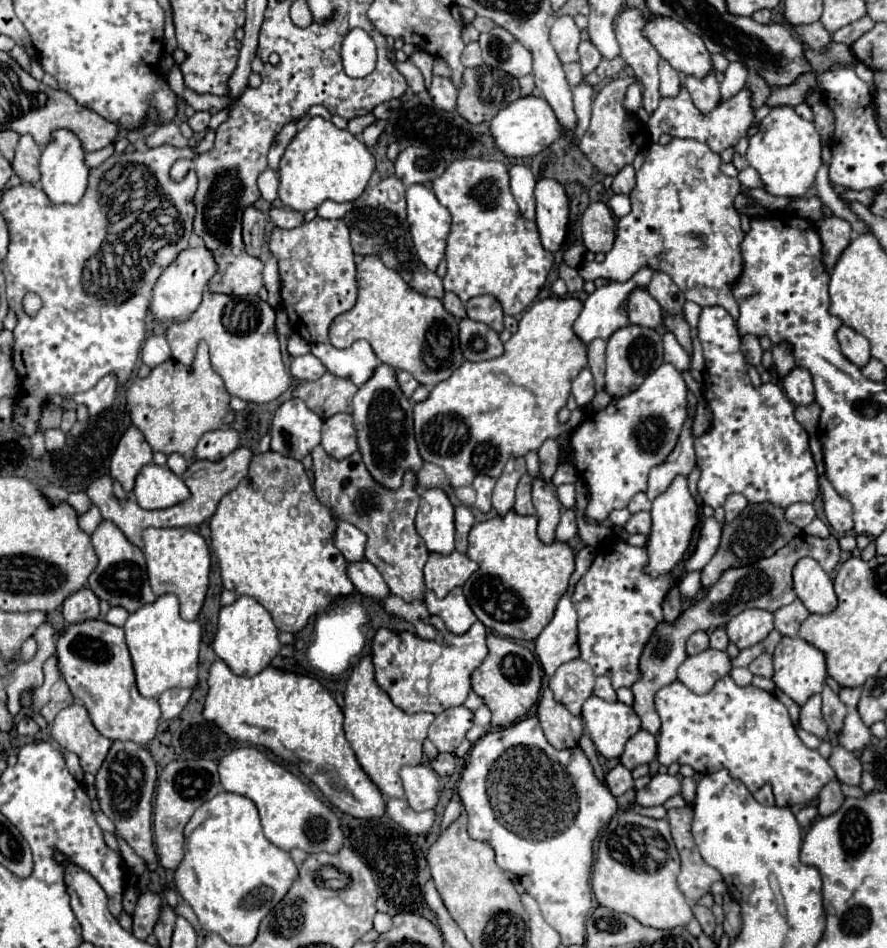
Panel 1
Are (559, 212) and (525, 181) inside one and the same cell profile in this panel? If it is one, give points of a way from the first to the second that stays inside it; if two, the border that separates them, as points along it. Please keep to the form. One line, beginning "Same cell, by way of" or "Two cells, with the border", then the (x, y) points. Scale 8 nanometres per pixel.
Two cells, with the border (534, 221), (536, 217), (536, 201), (534, 198), (534, 190), (536, 184), (538, 183), (539, 177)

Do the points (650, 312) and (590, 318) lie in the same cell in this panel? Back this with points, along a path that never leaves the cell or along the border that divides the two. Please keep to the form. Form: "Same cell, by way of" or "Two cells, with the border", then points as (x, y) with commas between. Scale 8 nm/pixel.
Two cells, with the border (630, 324), (627, 311), (629, 293), (631, 293), (631, 291), (635, 289), (635, 287), (647, 288)

